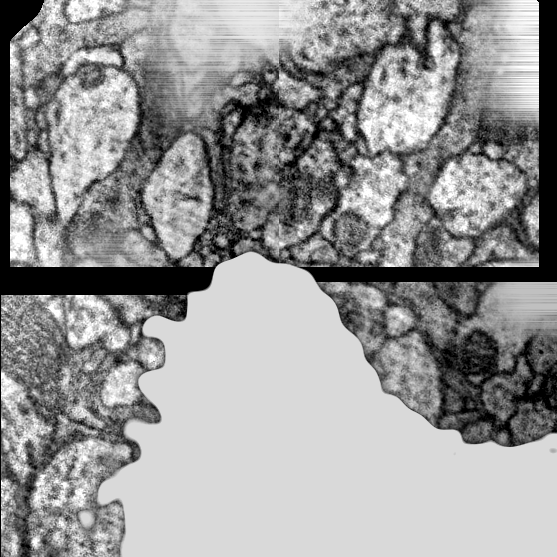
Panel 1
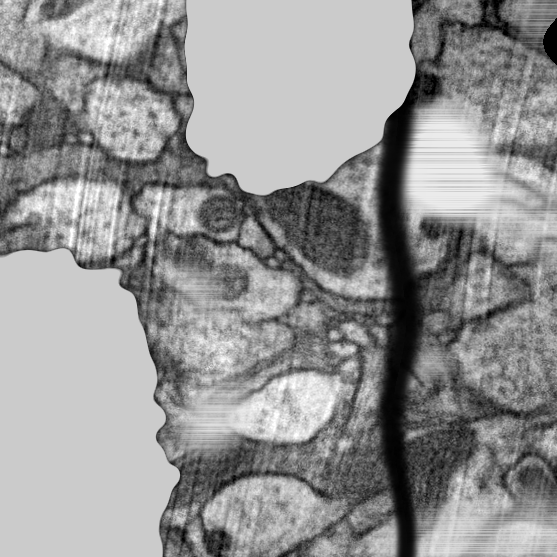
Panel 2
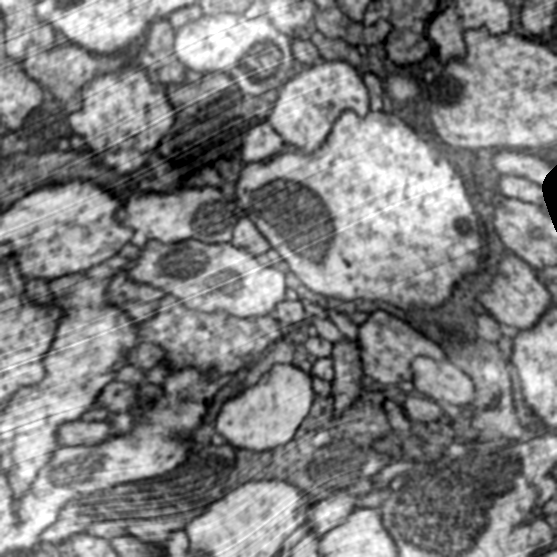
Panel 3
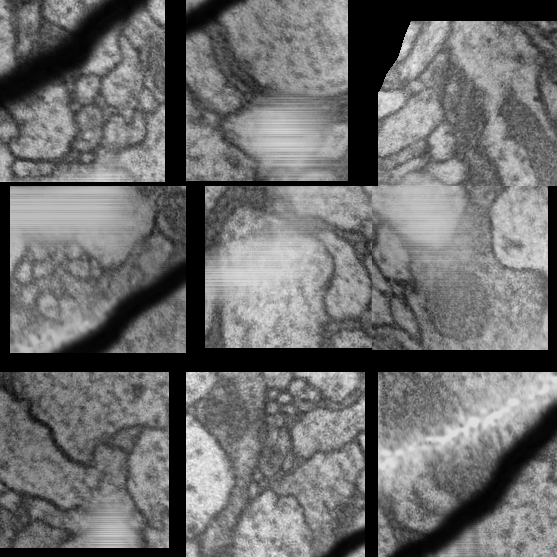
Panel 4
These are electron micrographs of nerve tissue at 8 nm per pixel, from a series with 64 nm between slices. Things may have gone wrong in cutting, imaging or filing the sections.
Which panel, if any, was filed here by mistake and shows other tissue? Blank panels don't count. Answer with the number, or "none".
none

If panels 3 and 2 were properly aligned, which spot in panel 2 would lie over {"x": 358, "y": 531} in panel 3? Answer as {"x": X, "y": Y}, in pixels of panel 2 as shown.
{"x": 383, "y": 538}

